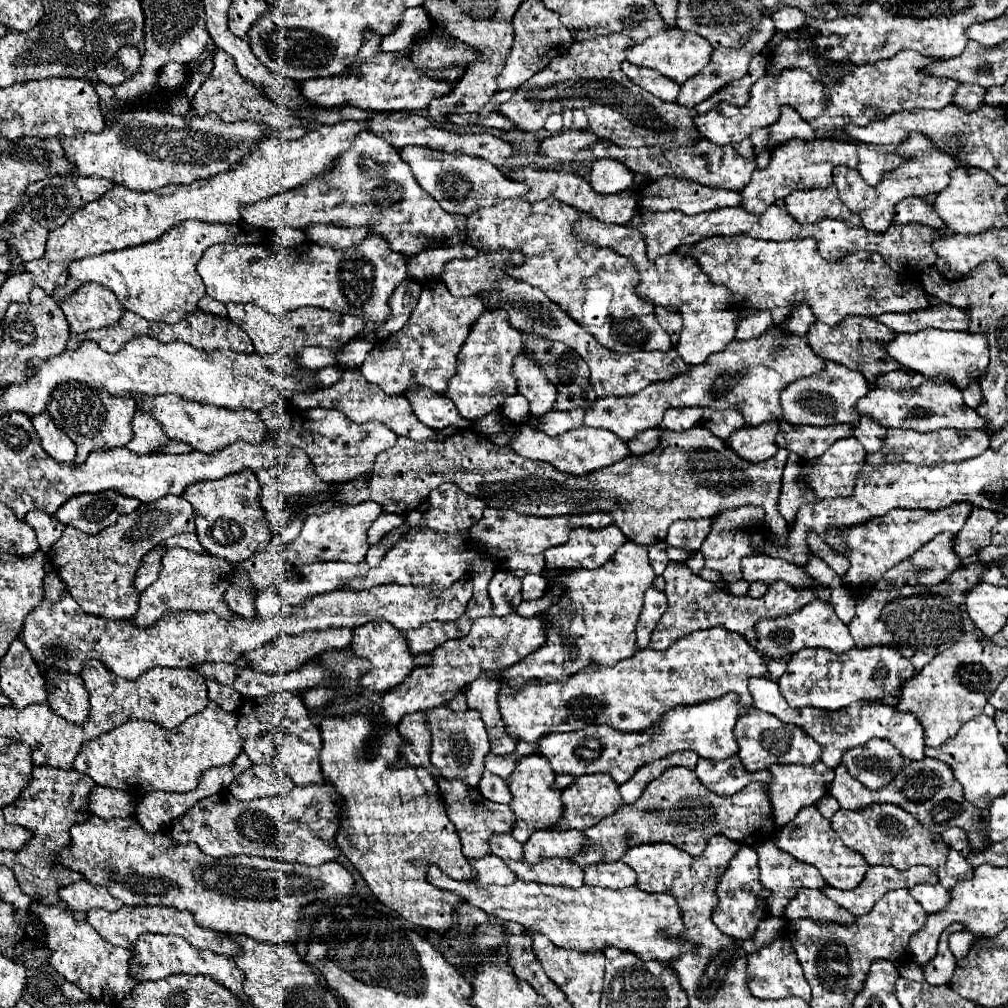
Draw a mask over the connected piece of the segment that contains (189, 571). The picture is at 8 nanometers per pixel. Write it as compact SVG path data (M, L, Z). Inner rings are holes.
M169 549L165 553L165 559L161 561L161 571L159 571L159 579L155 583L151 583L143 593L141 593L141 607L137 611L135 617L131 617L131 621L135 621L135 625L153 625L157 619L161 619L167 613L175 613L175 611L215 611L217 615L221 615L223 619L231 619L231 611L223 601L223 593L225 587L229 585L233 575L233 569L229 565L229 561L213 557L213 555L199 555L187 549Z

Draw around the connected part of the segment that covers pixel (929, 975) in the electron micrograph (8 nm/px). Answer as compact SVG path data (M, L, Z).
M951 931L943 933L943 939L939 941L937 955L929 963L921 965L921 971L923 971L923 977L925 977L927 983L933 983L933 985L949 983L949 979L953 975L953 967L957 965L957 961L953 959L953 953L947 947L947 937L949 935L951 935Z

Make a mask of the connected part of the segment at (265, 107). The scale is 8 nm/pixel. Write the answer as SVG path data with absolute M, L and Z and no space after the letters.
M221 49L215 53L215 69L207 77L207 81L201 85L201 89L191 99L191 113L197 117L203 117L207 113L217 113L221 121L235 123L235 121L253 121L259 125L265 125L269 137L287 137L287 139L299 139L305 135L301 119L291 115L287 109L281 109L273 105L273 101L265 99L255 85L251 85L247 79L241 79L237 75L237 67L231 59L231 55L225 55Z

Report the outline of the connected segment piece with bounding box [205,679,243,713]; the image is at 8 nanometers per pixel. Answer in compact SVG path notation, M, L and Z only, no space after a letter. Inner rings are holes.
M209 679L209 681L205 681L205 683L207 683L207 691L209 691L209 699L211 699L211 701L219 703L219 707L225 709L225 711L229 711L229 713L237 713L243 695L239 695L237 691L229 689L229 687L225 687L225 685L219 685L215 679L213 679L213 681Z

